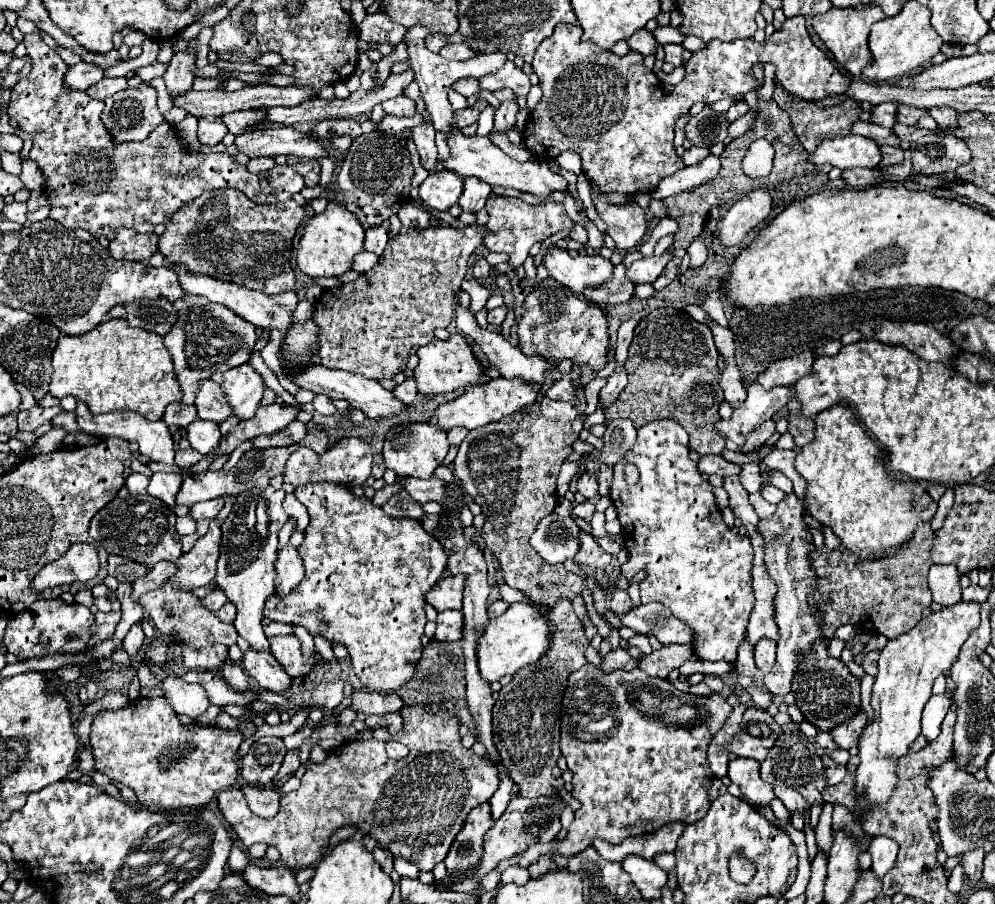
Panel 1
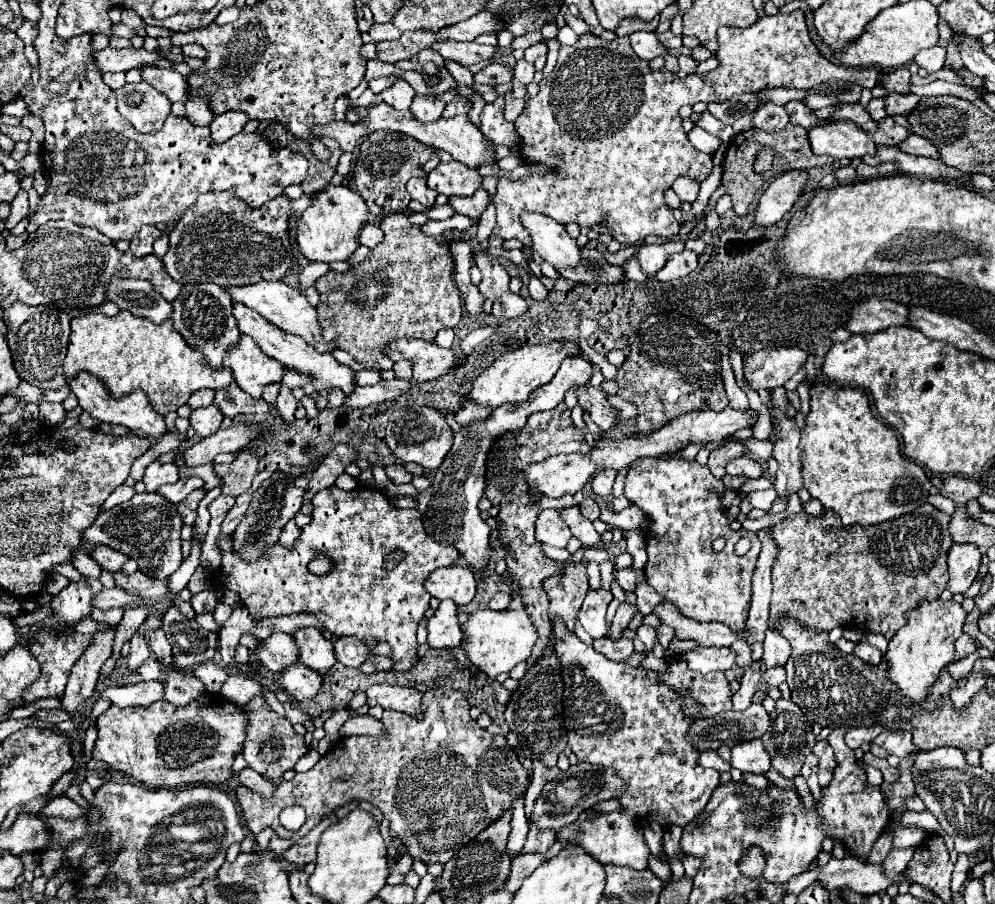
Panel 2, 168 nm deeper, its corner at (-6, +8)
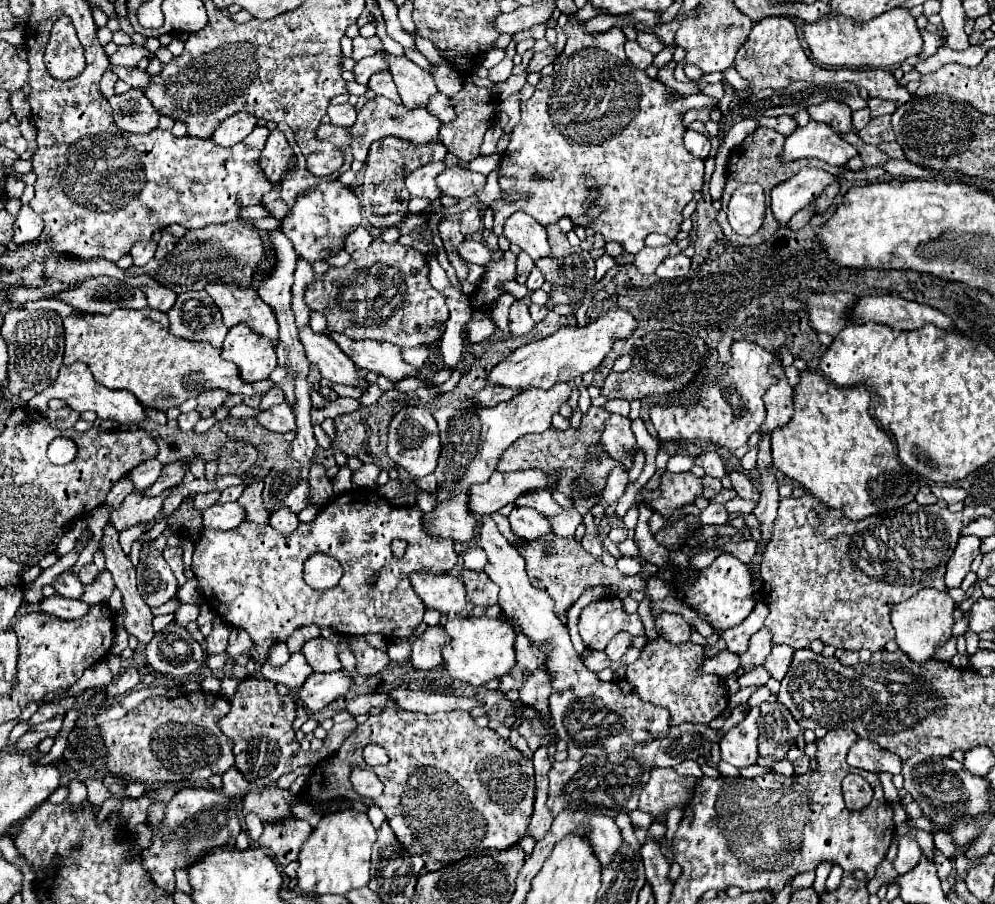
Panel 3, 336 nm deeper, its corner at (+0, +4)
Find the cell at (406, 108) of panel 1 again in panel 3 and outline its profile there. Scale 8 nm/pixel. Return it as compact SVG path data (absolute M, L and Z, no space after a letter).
M381 70L381 72L375 72L373 76L371 76L371 80L369 80L369 84L367 84L375 94L379 94L379 96L387 96L389 100L401 100L399 96L397 96L397 88L395 88L395 84L393 84L393 78L389 76L389 70Z

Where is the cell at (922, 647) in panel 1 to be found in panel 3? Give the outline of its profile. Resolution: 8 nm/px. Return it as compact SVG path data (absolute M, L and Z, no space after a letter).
M923 588L909 600L895 604L891 608L891 624L897 632L897 644L899 648L915 662L923 664L929 660L939 646L943 646L951 638L953 628L953 610L955 602L947 592L939 592L935 588Z

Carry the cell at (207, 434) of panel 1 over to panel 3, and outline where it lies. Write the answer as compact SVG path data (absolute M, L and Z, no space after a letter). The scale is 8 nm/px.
M193 410L193 412L181 414L181 416L177 418L177 424L179 424L179 428L181 428L181 430L193 430L193 426L195 426L199 420L201 420L199 412L197 412L197 410Z

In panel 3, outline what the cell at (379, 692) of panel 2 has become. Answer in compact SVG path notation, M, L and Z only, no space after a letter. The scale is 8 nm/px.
M397 688L397 690L389 692L389 696L397 702L399 708L409 710L409 712L425 712L425 714L449 712L449 710L471 712L473 708L479 706L479 702L473 698L459 698L459 696L451 696L451 694L431 694L431 692L413 692L407 688Z

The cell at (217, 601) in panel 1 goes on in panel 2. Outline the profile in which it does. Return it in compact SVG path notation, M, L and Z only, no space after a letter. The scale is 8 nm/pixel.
M203 590L191 598L191 606L195 612L211 612L217 606L217 598L211 590Z

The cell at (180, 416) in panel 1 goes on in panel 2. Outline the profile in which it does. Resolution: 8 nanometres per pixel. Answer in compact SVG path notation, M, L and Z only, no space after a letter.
M199 390L199 392L191 394L191 400L187 404L189 404L191 410L195 410L195 408L207 408L207 406L211 406L213 398L215 398L213 390Z

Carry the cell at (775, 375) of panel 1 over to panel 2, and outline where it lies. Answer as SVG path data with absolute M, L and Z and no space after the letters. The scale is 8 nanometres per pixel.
M801 348L761 350L745 358L745 378L753 390L783 386L795 372L801 370L809 352Z

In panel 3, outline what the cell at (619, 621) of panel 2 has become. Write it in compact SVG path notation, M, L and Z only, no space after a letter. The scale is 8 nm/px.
M621 632L621 634L617 634L617 636L607 644L605 654L609 656L609 660L619 660L619 658L627 652L629 646L631 646L631 634Z

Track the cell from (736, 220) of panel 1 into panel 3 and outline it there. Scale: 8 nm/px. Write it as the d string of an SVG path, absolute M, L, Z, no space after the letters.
M803 168L797 176L773 188L773 214L781 224L787 224L791 216L803 208L807 208L813 200L817 200L823 190L837 182L839 178L821 170L821 168Z

